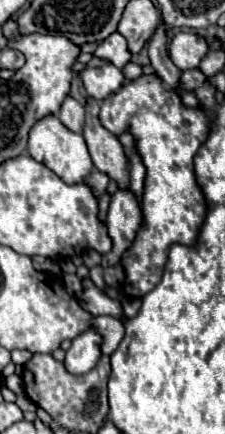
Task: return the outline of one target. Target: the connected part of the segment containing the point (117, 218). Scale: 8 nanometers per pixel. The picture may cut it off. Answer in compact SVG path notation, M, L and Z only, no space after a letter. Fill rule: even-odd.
M121 188L111 196L107 210L107 230L113 240L113 250L105 256L109 262L119 262L121 254L131 246L137 230L141 226L141 208L135 194L121 192Z

